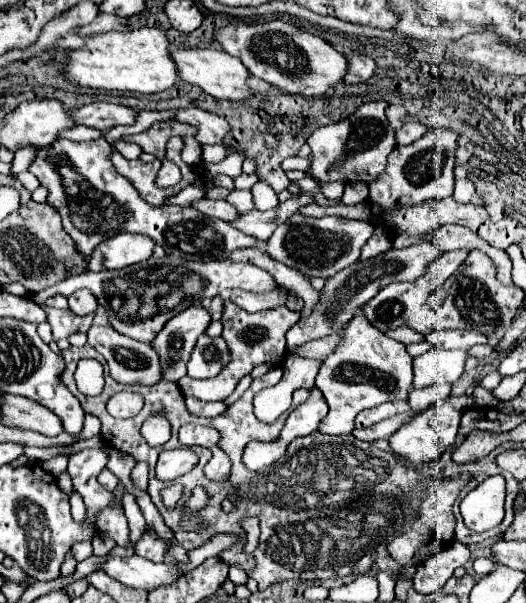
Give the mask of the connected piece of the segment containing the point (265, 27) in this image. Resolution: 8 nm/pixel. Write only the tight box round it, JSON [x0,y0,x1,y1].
[213,20,347,98]

